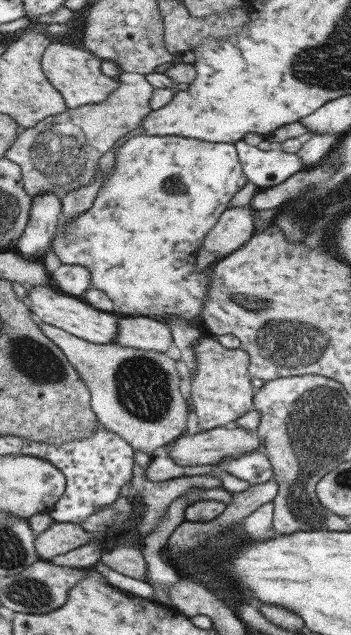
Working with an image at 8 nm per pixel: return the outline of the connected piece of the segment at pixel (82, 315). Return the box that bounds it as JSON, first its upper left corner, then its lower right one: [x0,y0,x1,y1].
[25,285,119,344]

